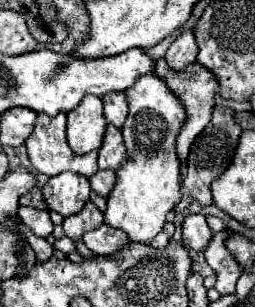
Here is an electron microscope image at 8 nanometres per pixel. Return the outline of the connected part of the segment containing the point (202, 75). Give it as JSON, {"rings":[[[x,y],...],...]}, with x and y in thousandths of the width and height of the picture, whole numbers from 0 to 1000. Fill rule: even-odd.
{"rings":[[[643,186],[612,199],[604,238],[651,264],[651,277],[675,290],[675,303],[690,303],[690,309],[706,316],[706,329],[722,336],[722,349],[729,349],[729,375],[737,375],[737,381],[729,381],[722,420],[706,427],[698,459],[690,459],[698,511],[706,511],[714,531],[729,531],[729,511],[737,511],[737,492],[745,492],[753,459],[769,453],[769,440],[776,440],[776,433],[816,407],[816,394],[831,388],[831,355],[839,355],[839,336],[847,336],[847,303],[855,303],[855,290],[863,290],[855,257],[847,257],[847,244],[839,244],[824,225],[808,225],[808,218],[776,212],[776,205],[745,205],[745,212],[722,218],[714,231],[690,231],[690,225],[675,231],[667,212],[651,212],[651,192],[643,192]]]}

